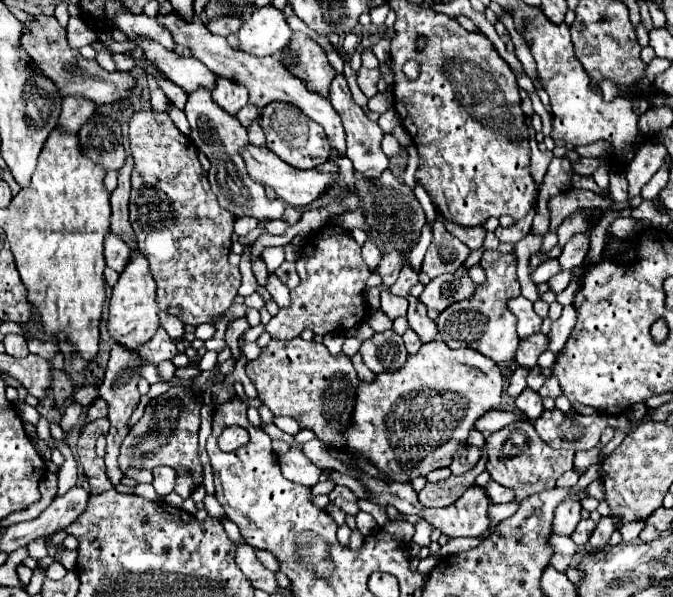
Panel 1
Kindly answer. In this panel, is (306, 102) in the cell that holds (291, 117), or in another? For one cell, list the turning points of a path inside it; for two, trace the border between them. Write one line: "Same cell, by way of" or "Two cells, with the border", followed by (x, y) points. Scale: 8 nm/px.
Two cells, with the border (261, 110), (273, 102), (284, 102), (285, 104), (297, 107), (305, 116), (321, 125), (321, 128), (325, 131), (325, 136), (328, 136), (332, 151)

